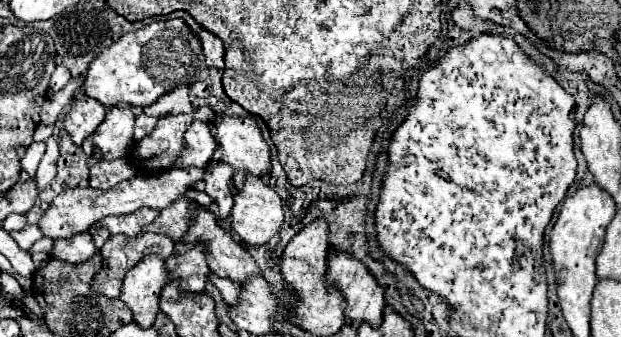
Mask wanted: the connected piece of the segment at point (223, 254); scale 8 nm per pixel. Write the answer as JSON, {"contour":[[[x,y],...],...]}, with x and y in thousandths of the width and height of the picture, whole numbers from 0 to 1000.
{"contour":[[[324,623],[298,700],[298,724],[333,718],[337,766],[333,783],[340,807],[356,825],[372,825],[378,843],[395,843],[401,819],[420,819],[420,795],[411,766],[391,736],[388,718],[375,712],[372,688],[359,682],[356,665],[337,623]]]}

